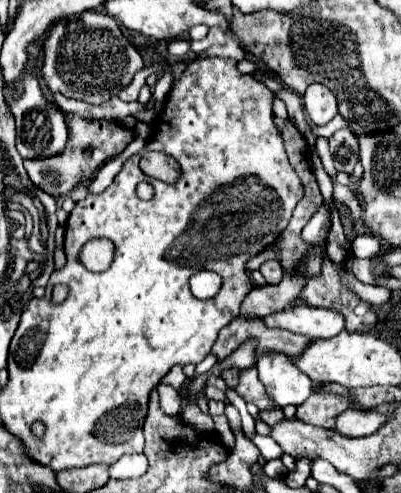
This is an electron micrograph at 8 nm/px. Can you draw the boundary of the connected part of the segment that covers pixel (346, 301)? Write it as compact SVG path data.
M327 258L323 274L317 280L311 280L301 296L311 306L319 308L333 308L345 318L345 328L349 332L365 332L371 326L375 326L377 316L371 310L371 304L359 300L351 290L343 288L339 282L339 274L333 266L333 262Z

